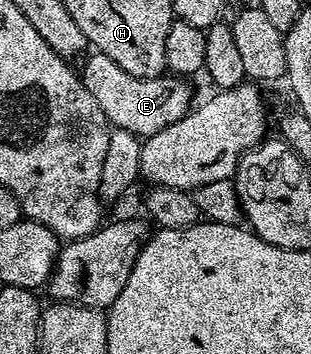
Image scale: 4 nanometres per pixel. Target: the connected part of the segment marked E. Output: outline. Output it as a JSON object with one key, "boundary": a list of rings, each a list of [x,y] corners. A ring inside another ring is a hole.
{"boundary":[[[98,51],[92,52],[87,59],[81,68],[85,87],[89,95],[97,99],[97,107],[105,111],[108,125],[116,129],[124,129],[135,137],[146,139],[157,135],[157,131],[165,131],[165,127],[177,123],[177,119],[184,117],[193,108],[191,89],[187,86],[190,84],[182,77],[134,77],[129,75],[129,71],[121,71],[121,67],[117,67],[109,55]]]}

